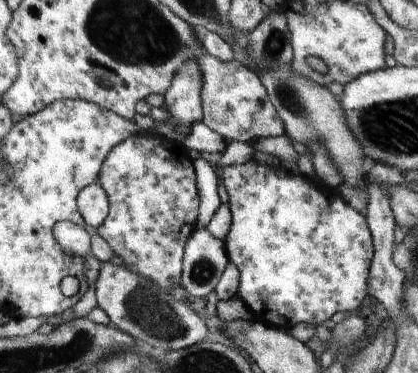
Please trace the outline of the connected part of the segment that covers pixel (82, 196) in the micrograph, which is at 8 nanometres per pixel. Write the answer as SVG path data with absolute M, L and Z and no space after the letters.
M98 179L81 189L76 200L85 226L97 228L105 221L109 211L109 202Z

